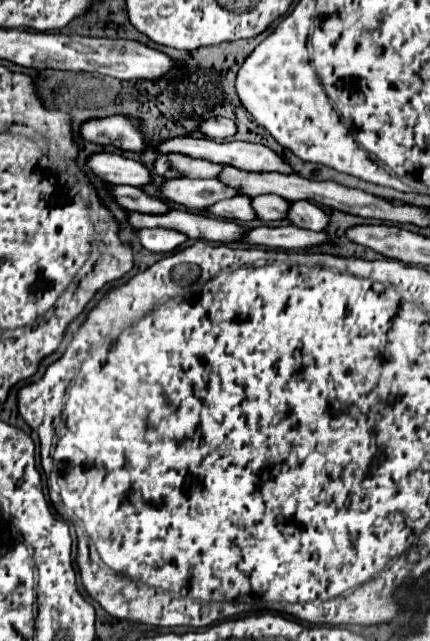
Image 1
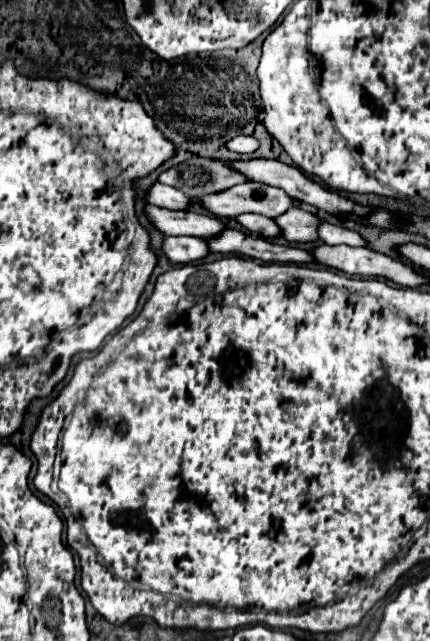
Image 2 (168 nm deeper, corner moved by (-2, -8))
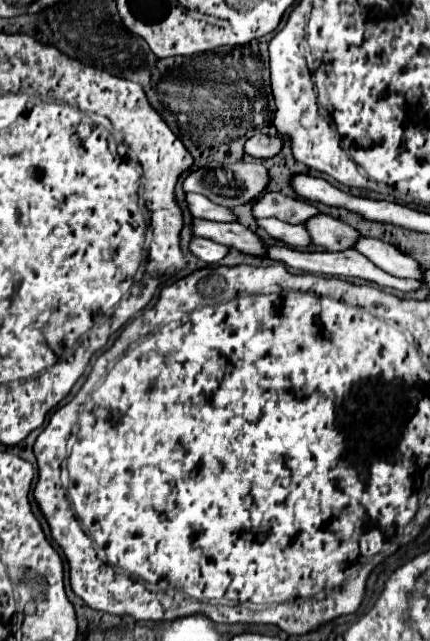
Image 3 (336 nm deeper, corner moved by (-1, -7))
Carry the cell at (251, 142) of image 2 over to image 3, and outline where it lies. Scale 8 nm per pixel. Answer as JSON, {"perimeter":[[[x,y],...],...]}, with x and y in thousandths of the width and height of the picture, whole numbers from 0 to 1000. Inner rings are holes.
{"perimeter":[[[588,211],[570,220],[570,239],[584,245],[626,248],[653,236],[658,220],[649,214],[621,214],[621,211]]]}

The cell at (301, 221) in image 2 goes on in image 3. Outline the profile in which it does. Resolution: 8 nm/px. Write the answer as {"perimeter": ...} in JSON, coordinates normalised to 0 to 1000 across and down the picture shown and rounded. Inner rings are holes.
{"perimeter":[[[751,332],[714,342],[705,351],[723,370],[723,379],[756,385],[760,392],[816,388],[821,379],[835,373],[835,363],[821,354]]]}

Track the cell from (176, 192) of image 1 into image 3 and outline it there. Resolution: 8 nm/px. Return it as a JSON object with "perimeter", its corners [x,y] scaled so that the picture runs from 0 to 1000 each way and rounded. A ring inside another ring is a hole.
{"perimeter":[[[621,298],[584,317],[588,339],[640,339],[663,348],[705,348],[742,332],[742,326],[705,310],[681,310],[653,301]]]}

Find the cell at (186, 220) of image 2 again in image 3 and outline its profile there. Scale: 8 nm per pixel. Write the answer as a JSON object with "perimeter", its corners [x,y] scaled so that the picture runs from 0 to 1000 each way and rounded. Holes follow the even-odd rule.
{"perimeter":[[[449,342],[444,363],[463,370],[486,370],[500,379],[514,379],[523,385],[547,385],[570,395],[598,398],[607,392],[607,373],[579,360],[574,354],[556,348],[509,348],[509,345],[481,345],[481,342]]]}

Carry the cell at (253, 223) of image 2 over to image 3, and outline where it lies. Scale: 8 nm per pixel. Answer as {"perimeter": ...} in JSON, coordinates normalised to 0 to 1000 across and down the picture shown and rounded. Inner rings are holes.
{"perimeter":[[[598,342],[598,351],[616,357],[635,373],[658,376],[681,388],[705,388],[719,382],[719,367],[705,351],[672,351],[649,342]]]}

